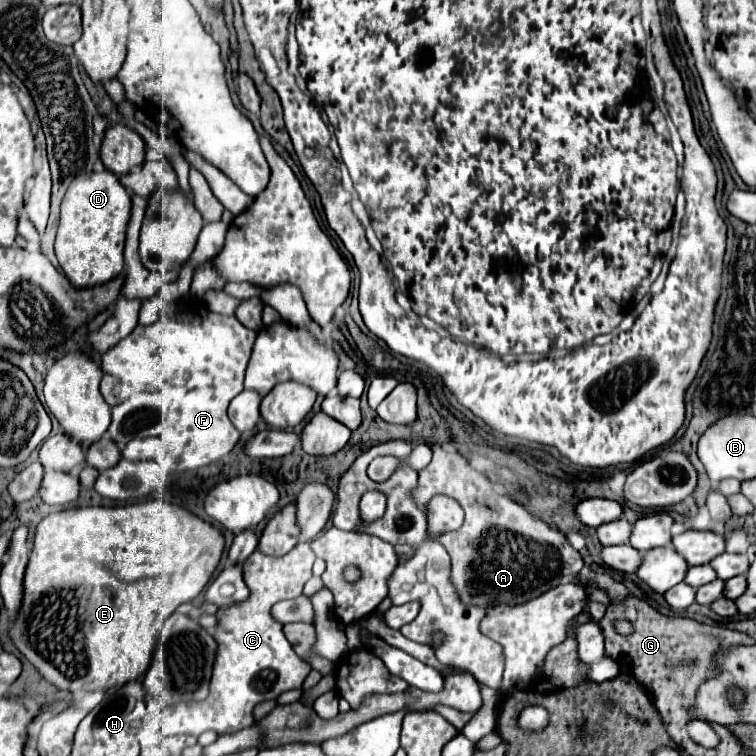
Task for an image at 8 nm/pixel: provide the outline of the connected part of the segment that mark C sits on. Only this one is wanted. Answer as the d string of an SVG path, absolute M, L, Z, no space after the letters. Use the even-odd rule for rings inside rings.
M299 543L287 555L275 559L255 551L251 559L243 563L243 579L251 589L251 595L247 601L239 605L229 605L219 613L219 625L213 635L215 641L219 643L219 651L213 667L211 695L203 703L195 705L181 703L177 707L161 711L155 717L155 721L151 721L155 725L143 729L145 743L151 739L155 741L155 737L159 741L161 735L169 733L173 735L187 733L197 737L209 729L221 735L239 731L243 727L251 727L255 723L253 719L255 705L269 699L277 699L283 691L301 689L312 667L297 657L297 653L281 633L281 623L271 615L271 607L281 600L297 599L303 593L303 585L307 583L307 577L311 577L311 565L313 555L309 543ZM271 563L275 563L275 567L271 567Z

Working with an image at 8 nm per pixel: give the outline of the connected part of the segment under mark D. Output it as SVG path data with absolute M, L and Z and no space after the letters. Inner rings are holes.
M111 171L79 175L79 179L71 183L61 203L55 253L73 287L97 287L123 275L123 245L129 213L131 197Z

